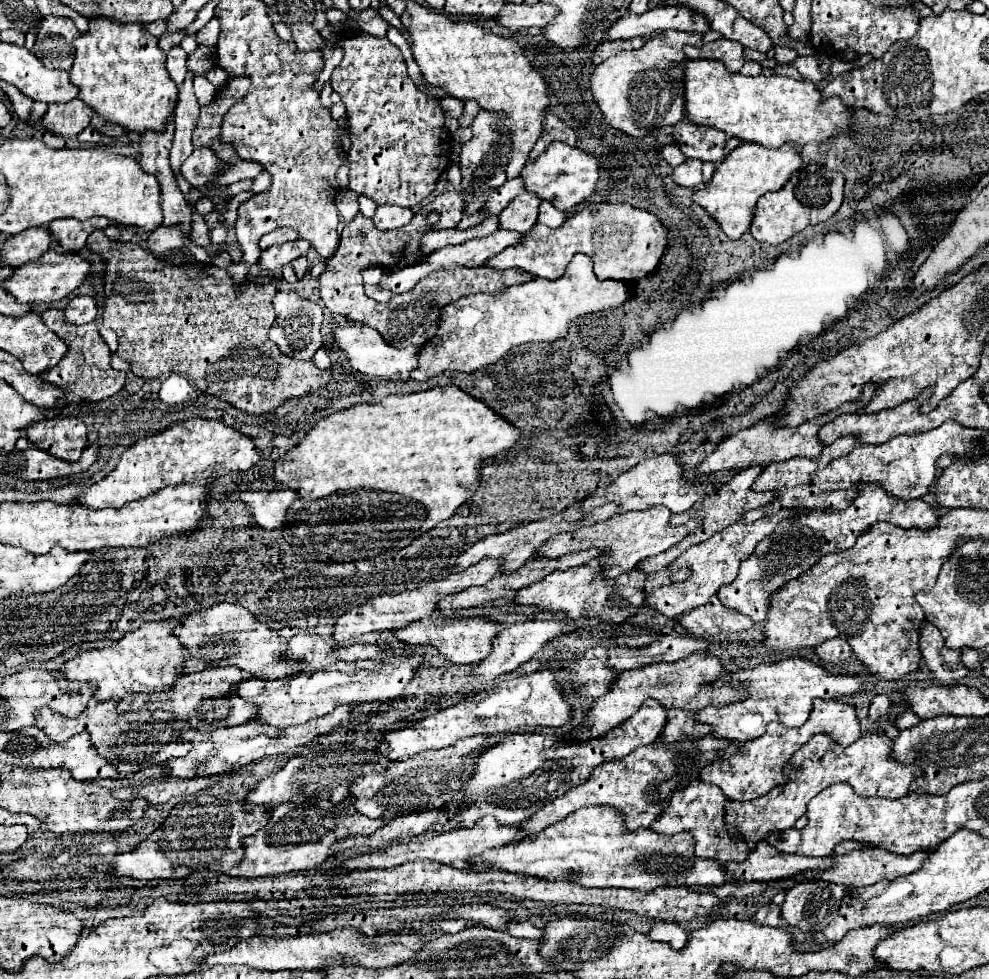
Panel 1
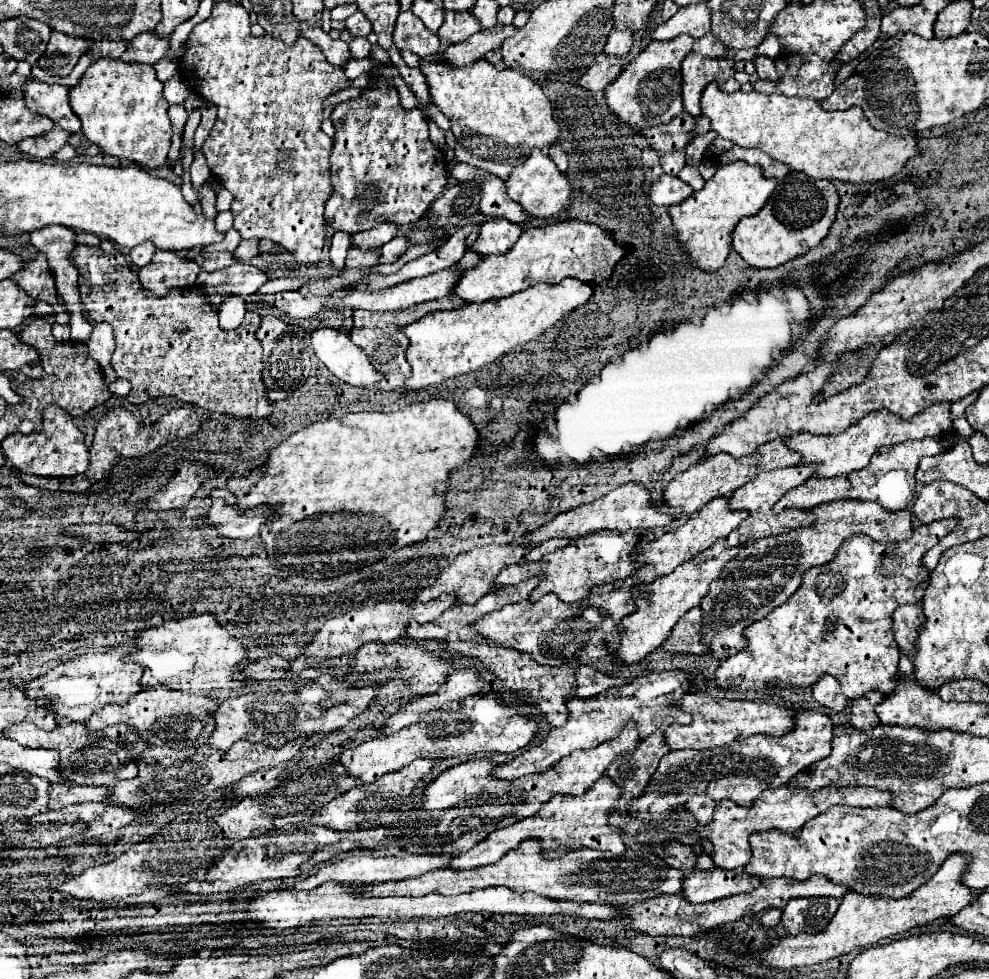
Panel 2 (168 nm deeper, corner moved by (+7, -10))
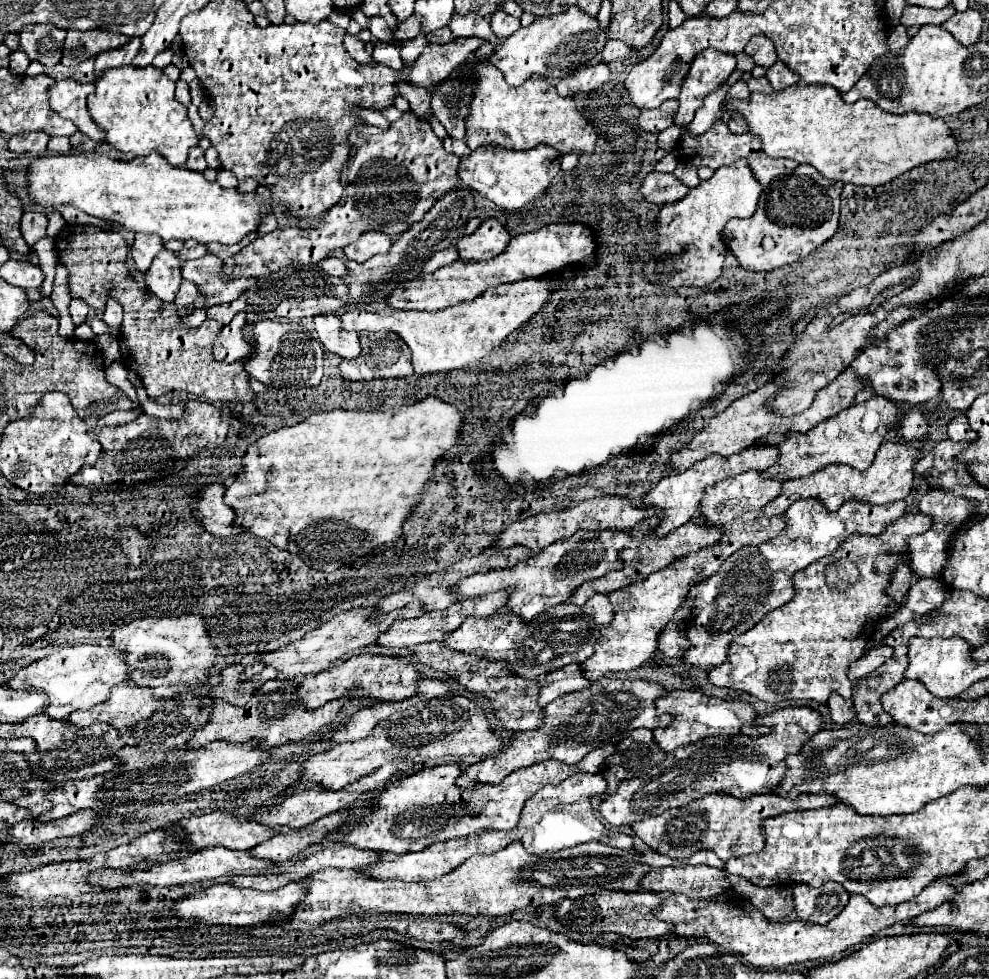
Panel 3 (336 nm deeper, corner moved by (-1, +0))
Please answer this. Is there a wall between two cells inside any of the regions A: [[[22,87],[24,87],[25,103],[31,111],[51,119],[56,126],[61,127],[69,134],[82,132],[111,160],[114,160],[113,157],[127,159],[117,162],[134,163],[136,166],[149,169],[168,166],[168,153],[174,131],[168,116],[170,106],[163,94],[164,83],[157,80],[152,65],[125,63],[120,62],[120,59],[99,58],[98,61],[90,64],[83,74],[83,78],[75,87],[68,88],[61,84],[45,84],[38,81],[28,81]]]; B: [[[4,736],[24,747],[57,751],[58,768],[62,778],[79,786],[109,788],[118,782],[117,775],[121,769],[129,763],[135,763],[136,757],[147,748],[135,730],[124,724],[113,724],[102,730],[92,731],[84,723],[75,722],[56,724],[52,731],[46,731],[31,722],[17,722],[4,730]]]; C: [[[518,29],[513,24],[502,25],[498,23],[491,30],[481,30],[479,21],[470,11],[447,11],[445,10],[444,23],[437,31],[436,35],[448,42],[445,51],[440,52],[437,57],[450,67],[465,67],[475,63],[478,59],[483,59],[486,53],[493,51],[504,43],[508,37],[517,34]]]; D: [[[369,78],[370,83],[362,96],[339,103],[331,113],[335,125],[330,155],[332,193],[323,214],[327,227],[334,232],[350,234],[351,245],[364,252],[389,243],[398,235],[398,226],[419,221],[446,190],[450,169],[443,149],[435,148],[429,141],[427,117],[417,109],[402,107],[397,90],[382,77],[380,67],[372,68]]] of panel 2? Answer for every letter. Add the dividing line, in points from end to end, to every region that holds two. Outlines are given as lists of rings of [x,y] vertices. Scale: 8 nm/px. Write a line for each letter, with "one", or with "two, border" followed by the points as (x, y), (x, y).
A: two, border (70, 88), (69, 106), (81, 123), (81, 131)
B: one
C: two, border (480, 30), (464, 41), (448, 44)
D: two, border (397, 226), (391, 222), (380, 222), (369, 229), (354, 232), (350, 235)

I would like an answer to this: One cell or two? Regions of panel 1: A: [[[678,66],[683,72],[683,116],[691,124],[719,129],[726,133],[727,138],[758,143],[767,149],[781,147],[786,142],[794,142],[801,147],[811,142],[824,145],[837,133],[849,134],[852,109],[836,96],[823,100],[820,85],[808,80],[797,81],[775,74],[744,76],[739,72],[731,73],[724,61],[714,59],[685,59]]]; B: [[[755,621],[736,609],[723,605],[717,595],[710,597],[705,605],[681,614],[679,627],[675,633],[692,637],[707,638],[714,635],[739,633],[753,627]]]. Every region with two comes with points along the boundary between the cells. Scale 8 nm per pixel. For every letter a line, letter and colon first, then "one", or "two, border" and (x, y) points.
A: one
B: one

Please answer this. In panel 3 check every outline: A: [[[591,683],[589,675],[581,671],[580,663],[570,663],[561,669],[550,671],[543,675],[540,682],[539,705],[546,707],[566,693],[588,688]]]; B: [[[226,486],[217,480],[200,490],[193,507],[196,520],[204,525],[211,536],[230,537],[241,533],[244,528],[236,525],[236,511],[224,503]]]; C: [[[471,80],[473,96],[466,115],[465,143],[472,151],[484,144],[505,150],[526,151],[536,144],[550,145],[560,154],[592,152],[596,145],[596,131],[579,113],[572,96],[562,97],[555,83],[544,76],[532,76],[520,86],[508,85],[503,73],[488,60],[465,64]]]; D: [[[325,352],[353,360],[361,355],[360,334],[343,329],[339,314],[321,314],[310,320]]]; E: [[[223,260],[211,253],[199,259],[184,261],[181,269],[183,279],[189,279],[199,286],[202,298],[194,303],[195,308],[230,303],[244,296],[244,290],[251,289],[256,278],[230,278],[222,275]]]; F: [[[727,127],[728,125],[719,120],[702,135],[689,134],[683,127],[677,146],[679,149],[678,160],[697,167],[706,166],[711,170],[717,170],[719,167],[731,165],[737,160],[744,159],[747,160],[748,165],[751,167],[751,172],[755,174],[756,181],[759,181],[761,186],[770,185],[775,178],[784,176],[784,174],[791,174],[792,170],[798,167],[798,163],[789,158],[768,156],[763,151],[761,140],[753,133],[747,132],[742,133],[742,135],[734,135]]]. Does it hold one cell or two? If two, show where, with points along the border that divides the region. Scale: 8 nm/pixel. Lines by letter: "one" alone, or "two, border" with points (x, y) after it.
A: one
B: one
C: one
D: one
E: one
F: one

